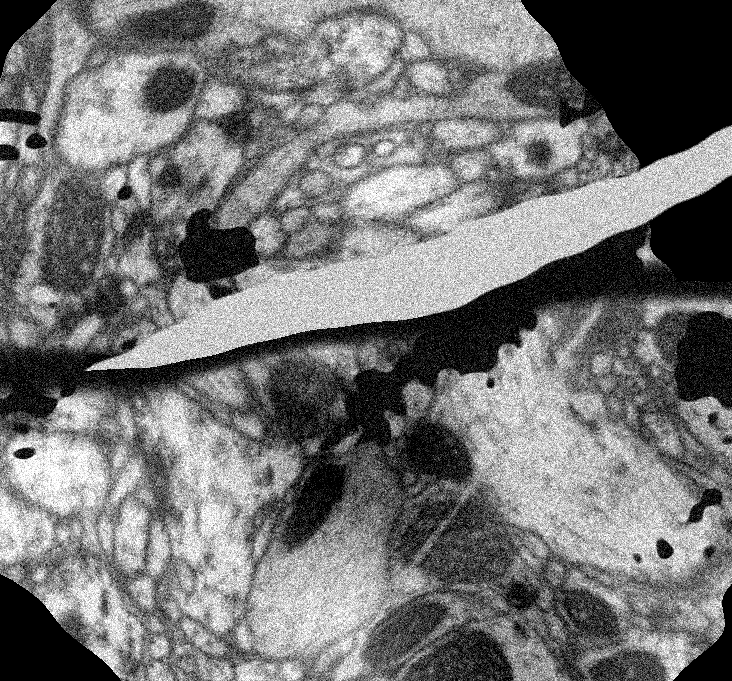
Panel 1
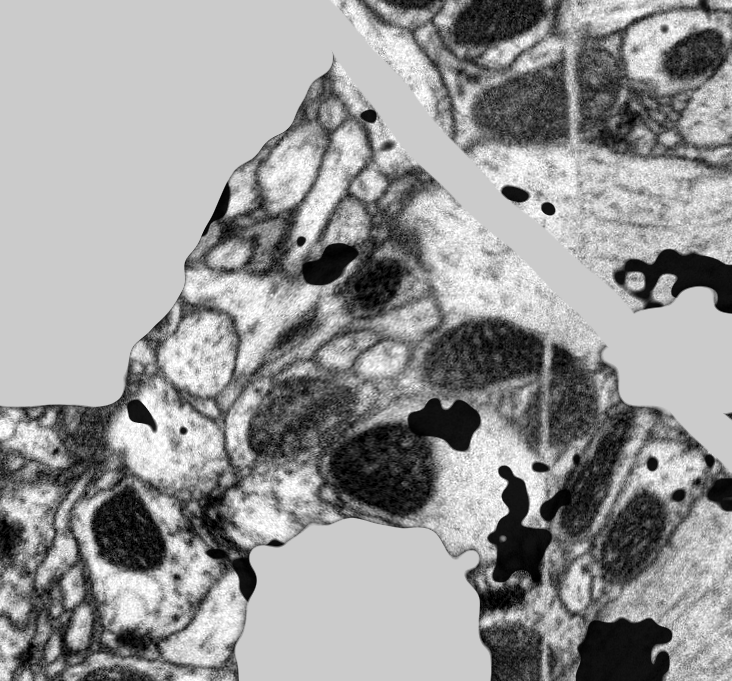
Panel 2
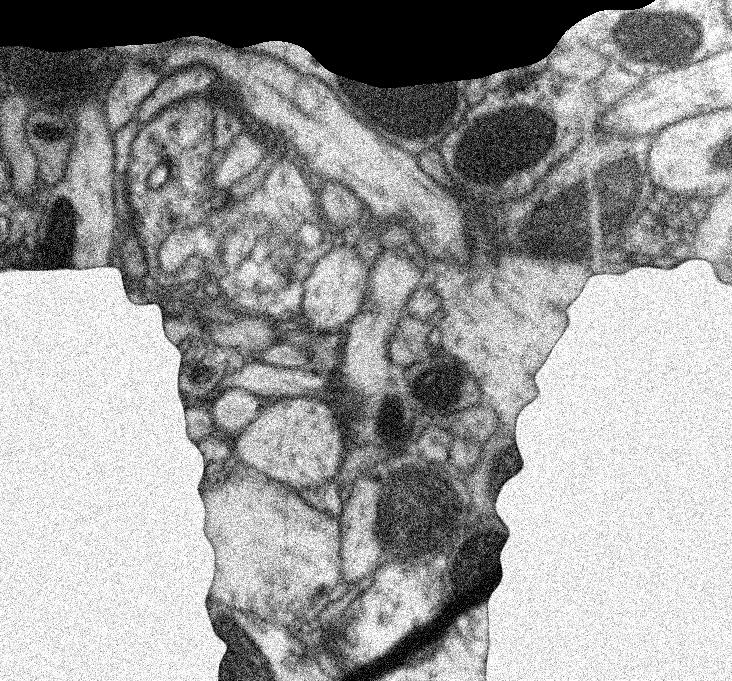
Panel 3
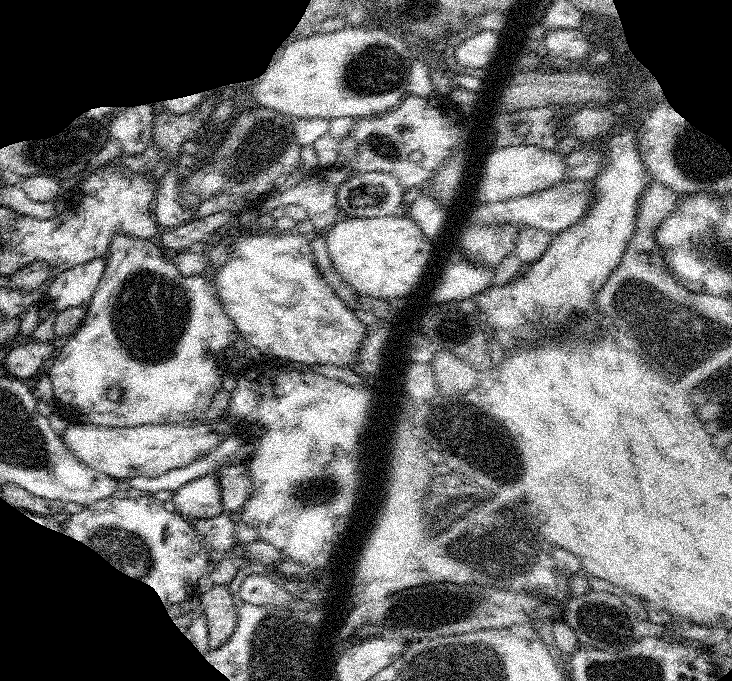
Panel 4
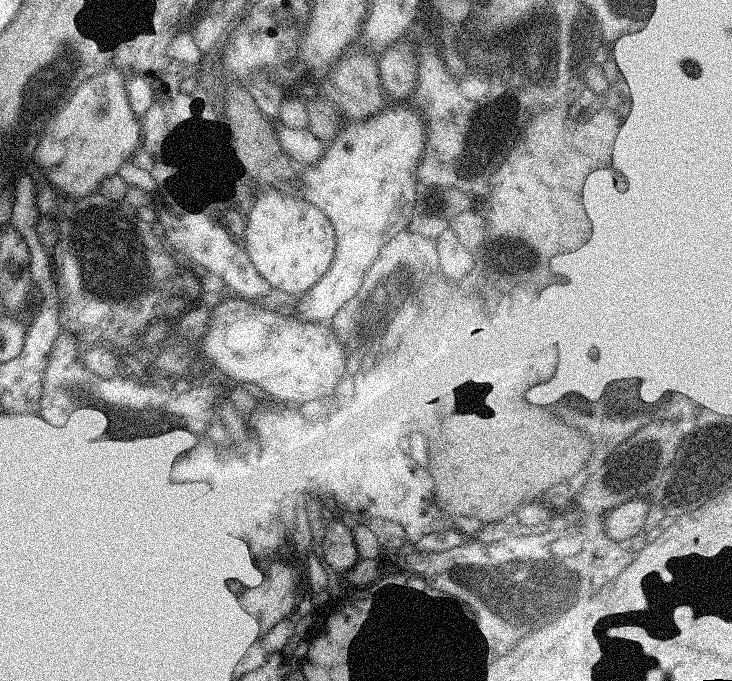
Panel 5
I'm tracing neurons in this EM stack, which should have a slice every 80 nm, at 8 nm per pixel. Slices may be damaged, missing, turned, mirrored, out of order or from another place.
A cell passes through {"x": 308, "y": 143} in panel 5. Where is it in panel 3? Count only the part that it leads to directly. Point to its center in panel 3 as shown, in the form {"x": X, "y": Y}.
{"x": 283, "y": 355}

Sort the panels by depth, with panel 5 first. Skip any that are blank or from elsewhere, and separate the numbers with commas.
5, 1, 4, 2, 3

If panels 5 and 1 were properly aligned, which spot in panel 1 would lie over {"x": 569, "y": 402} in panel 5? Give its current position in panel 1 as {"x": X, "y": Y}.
{"x": 402, "y": 545}

